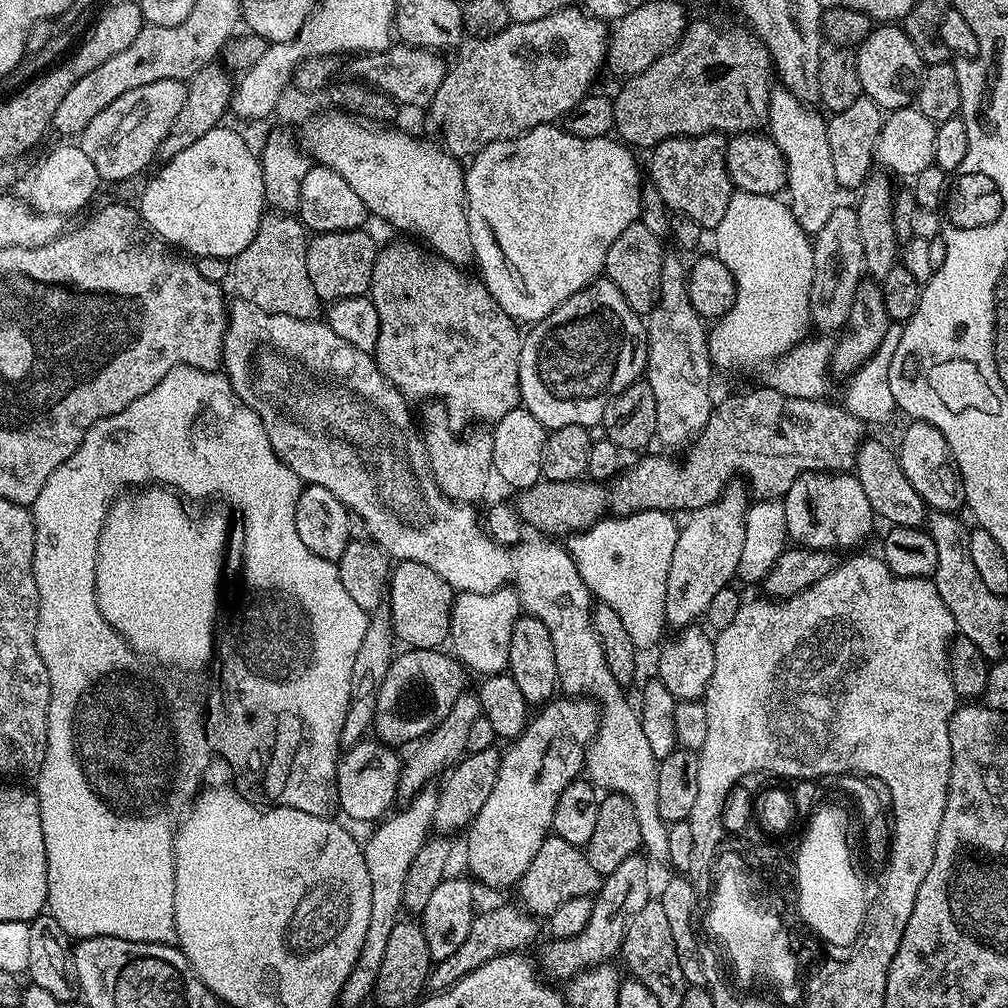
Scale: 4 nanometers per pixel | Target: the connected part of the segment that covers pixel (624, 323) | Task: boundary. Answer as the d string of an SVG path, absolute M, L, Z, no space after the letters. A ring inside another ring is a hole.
M597 278L575 292L562 306L555 308L544 320L535 321L523 337L518 362L520 402L534 414L545 429L582 426L592 430L603 421L606 406L626 386L645 375L648 367L648 329L641 313L626 302L622 290L607 278Z

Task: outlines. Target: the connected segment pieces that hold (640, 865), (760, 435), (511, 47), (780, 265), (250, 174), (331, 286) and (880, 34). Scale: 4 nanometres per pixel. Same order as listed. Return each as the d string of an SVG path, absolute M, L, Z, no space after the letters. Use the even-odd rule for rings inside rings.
M637 854L620 863L614 874L603 877L584 929L577 936L553 939L551 941L553 944L548 944L541 950L540 956L544 959L545 973L548 971L550 975L557 976L561 982L567 982L577 973L615 961L615 956L617 959L621 955L630 922L653 895L652 888L648 885L647 863L649 864L649 861L643 855Z
M761 386L761 388L752 388L749 392L744 392L741 396L728 396L724 401L717 403L712 410L712 417L703 430L701 430L700 435L692 441L690 447L683 453L684 464L679 464L675 460L675 455L664 454L668 456L644 456L641 455L633 468L625 467L621 471L620 475L617 476L614 480L611 481L605 487L603 483L589 480L587 478L581 478L578 480L567 480L566 482L558 482L557 480L545 480L541 479L539 484L530 486L529 488L523 489L519 493L520 496L517 500L514 500L514 507L523 523L528 524L532 528L537 528L537 533L540 534L556 534L552 532L568 532L567 534L575 534L578 532L583 532L585 528L589 528L591 524L595 524L597 520L601 519L611 509L613 513L616 514L627 514L629 512L644 512L647 508L654 508L659 512L671 512L673 514L680 514L680 511L683 508L688 508L687 510L695 510L701 508L702 506L710 506L710 502L714 502L720 495L724 492L725 488L728 487L730 481L733 478L740 476L748 476L746 479L747 487L750 489L751 495L753 497L759 498L761 500L779 500L783 498L784 495L790 490L790 486L794 486L794 482L802 474L807 472L848 472L849 469L853 467L856 463L856 455L860 449L862 441L865 439L866 430L865 425L861 423L858 417L855 417L854 414L847 411L844 406L841 406L839 403L836 404L827 404L827 399L817 399L811 400L810 398L792 398L787 397L786 394L779 393L778 390L772 389L767 386Z
M559 8L557 12L546 14L546 18L538 18L534 22L526 22L525 24L509 22L506 30L502 30L502 34L494 34L485 40L476 40L473 43L473 48L456 65L453 63L449 67L447 74L442 78L442 86L438 86L438 94L434 94L434 98L428 103L426 109L428 124L440 135L438 140L444 151L457 158L471 158L477 152L482 151L485 146L492 144L496 140L507 140L509 136L519 136L521 132L529 132L530 129L537 128L543 124L556 124L581 98L593 91L592 83L595 82L600 68L602 72L608 58L609 39L609 25L601 20L600 17L591 15L582 8Z
M733 191L726 215L714 230L714 255L734 274L736 305L711 325L708 332L708 353L713 369L740 372L743 368L760 368L771 365L809 335L810 286L814 278L812 240L798 226L794 214L783 199L762 194Z
M217 126L210 134L202 134L194 146L186 146L182 154L174 154L174 158L163 161L159 166L160 173L149 182L140 196L138 211L144 223L155 235L169 245L197 256L222 256L235 258L239 252L246 250L258 234L258 226L264 217L264 187L262 186L262 170L257 153L232 128Z
M368 230L322 232L313 235L306 250L306 271L314 285L314 294L318 294L324 302L365 295L372 287L377 251L378 244L372 241Z
M892 22L873 27L869 36L855 49L855 53L858 82L863 95L872 99L882 110L906 108L915 101L926 65L918 50L914 50L914 42L906 38L903 27Z

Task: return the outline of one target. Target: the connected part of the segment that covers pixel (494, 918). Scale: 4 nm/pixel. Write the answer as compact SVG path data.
M500 904L489 912L484 912L475 917L470 926L470 934L466 934L466 942L450 954L450 958L435 961L434 967L428 973L427 987L432 990L443 990L454 986L466 974L478 970L486 962L490 962L499 956L505 956L511 952L524 952L527 944L536 936L537 917L523 907L512 904Z

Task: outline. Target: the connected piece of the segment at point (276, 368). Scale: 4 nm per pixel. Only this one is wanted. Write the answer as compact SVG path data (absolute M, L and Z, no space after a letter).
M239 298L233 299L230 304L230 315L228 317L228 328L224 332L224 355L222 357L222 368L226 373L229 382L232 384L234 394L246 406L250 406L250 410L254 410L258 414L258 418L262 422L262 426L266 430L266 434L270 438L270 446L278 453L281 460L286 466L290 466L290 470L294 470L294 474L298 474L298 478L305 484L314 486L326 486L326 490L330 490L330 494L334 494L334 498L338 498L338 502L342 502L349 512L358 514L358 518L362 518L362 522L366 526L368 536L375 543L379 544L393 561L413 560L414 562L422 562L422 566L430 566L430 570L434 570L434 574L438 574L444 581L449 584L457 593L473 592L474 594L486 594L493 592L499 588L509 584L516 589L516 594L520 599L521 609L527 615L538 618L542 622L542 626L546 626L546 630L550 630L550 642L554 644L554 662L556 663L556 678L558 688L561 693L567 694L569 697L576 698L581 694L587 694L594 698L598 705L600 714L600 723L596 737L593 738L588 752L584 755L584 767L586 776L591 783L595 784L597 789L603 790L608 794L624 796L634 806L634 814L638 814L638 828L642 830L642 838L640 839L643 851L647 853L653 861L667 861L669 851L668 826L662 814L658 814L658 762L654 758L654 753L650 750L648 739L645 732L642 731L642 722L640 721L639 711L630 701L624 697L625 689L612 677L610 670L606 666L606 654L602 654L602 646L596 637L596 631L592 626L592 610L594 607L594 597L592 591L586 586L586 582L582 582L582 574L578 574L578 566L572 560L572 555L568 553L567 547L563 543L555 544L552 538L536 538L540 540L528 540L517 542L511 546L499 544L497 540L492 539L487 531L482 530L482 524L476 521L476 516L471 511L471 507L465 506L457 501L451 500L448 496L440 493L440 488L432 480L428 470L428 455L424 449L424 437L421 429L412 421L412 412L409 401L405 400L396 388L389 384L384 375L378 370L375 359L369 353L358 350L358 346L350 346L350 342L346 342L342 338L338 338L338 334L334 334L334 330L330 330L327 322L315 320L299 320L298 318L290 318L282 314L270 314L263 312L252 305L247 304L245 300Z

